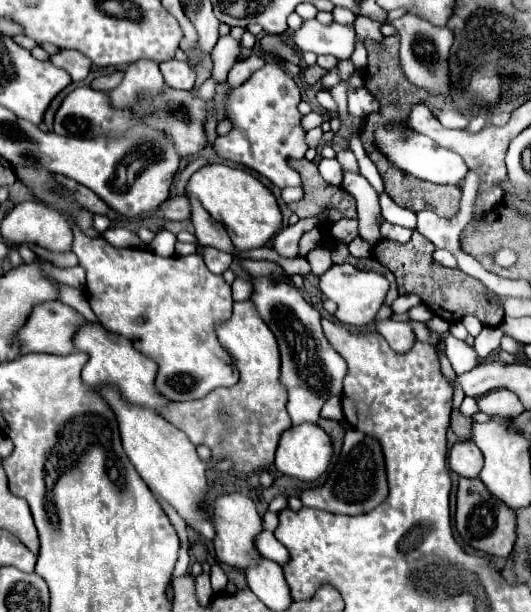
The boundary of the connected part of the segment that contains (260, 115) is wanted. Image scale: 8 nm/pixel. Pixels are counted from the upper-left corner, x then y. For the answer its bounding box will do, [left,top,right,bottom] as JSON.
[213,62,307,186]

